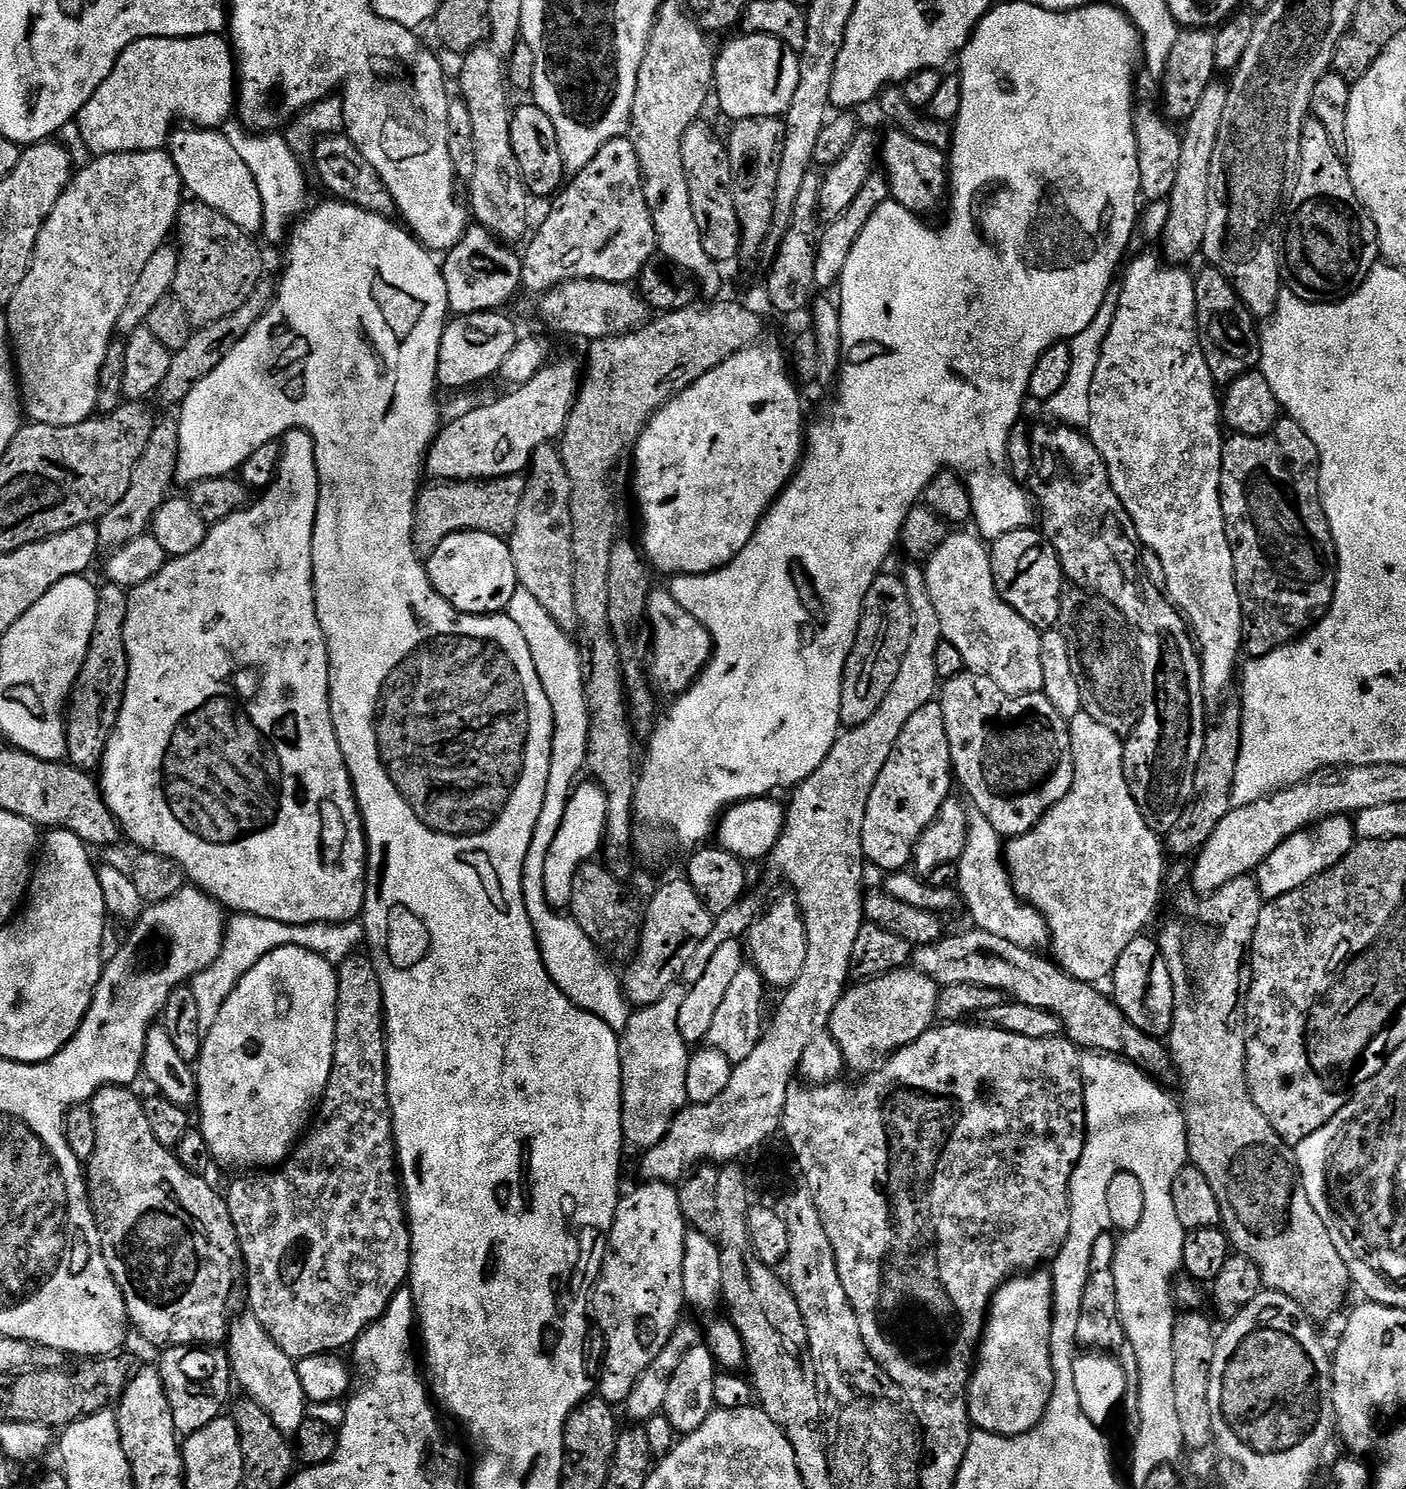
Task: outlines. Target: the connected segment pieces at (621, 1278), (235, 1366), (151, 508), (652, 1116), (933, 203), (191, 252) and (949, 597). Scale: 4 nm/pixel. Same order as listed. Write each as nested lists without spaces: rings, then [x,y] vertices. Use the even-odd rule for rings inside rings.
[[[644,1182],[641,1185],[641,1188],[634,1189],[629,1196],[627,1193],[616,1208],[614,1222],[612,1223],[611,1230],[608,1232],[608,1248],[604,1252],[604,1261],[600,1264],[600,1274],[590,1292],[590,1312],[594,1317],[595,1327],[596,1324],[600,1327],[600,1332],[604,1335],[605,1342],[608,1343],[608,1357],[604,1360],[604,1373],[601,1374],[600,1380],[598,1376],[598,1396],[599,1399],[613,1406],[623,1405],[627,1401],[628,1396],[638,1382],[638,1378],[646,1370],[646,1366],[650,1366],[650,1362],[654,1362],[654,1358],[658,1358],[658,1354],[662,1354],[666,1342],[670,1342],[674,1330],[682,1322],[683,1316],[680,1315],[683,1314],[684,1308],[686,1309],[684,1287],[682,1286],[682,1258],[686,1250],[686,1234],[690,1229],[682,1214],[679,1191],[671,1184],[662,1184],[659,1182]]]
[[[245,1314],[229,1325],[226,1351],[235,1383],[239,1383],[246,1390],[245,1395],[262,1407],[282,1434],[294,1436],[308,1418],[308,1399],[298,1378],[297,1363],[271,1340],[256,1316],[251,1314]]]
[[[172,418],[159,421],[151,432],[146,450],[131,475],[130,487],[126,490],[125,497],[97,523],[101,549],[115,550],[149,531],[157,509],[167,499],[166,489],[175,481],[179,430],[179,421]]]
[[[676,983],[663,998],[649,1007],[637,1009],[620,1037],[619,1058],[623,1074],[623,1132],[629,1145],[647,1150],[668,1136],[674,1117],[689,1103],[687,1068],[690,1046],[678,1029],[678,1014],[689,987]]]
[[[892,130],[888,137],[883,137],[878,148],[878,160],[882,165],[882,172],[888,179],[888,186],[891,192],[891,199],[897,204],[901,204],[906,210],[910,210],[915,216],[927,217],[927,212],[932,212],[940,203],[945,203],[950,192],[950,160],[943,151],[928,146],[923,142],[918,142],[917,138],[912,138],[910,134],[899,130]]]
[[[195,198],[181,203],[180,212],[176,216],[176,226],[174,229],[175,239],[180,239],[178,243],[177,277],[174,278],[174,294],[186,306],[190,322],[194,326],[203,326],[210,322],[218,322],[218,318],[226,318],[226,314],[234,314],[250,294],[259,286],[260,281],[265,279],[264,256],[260,253],[260,248],[255,244],[253,237],[249,233],[243,232],[230,218],[226,218],[216,208],[206,206],[202,201]]]
[[[956,530],[947,535],[940,548],[926,561],[924,568],[928,597],[930,602],[934,602],[934,610],[938,610],[938,622],[942,622],[944,639],[958,649],[958,654],[962,654],[965,669],[989,676],[1009,696],[1039,692],[1044,686],[1040,661],[1041,633],[998,594],[992,573],[992,558],[985,541],[979,535],[971,536],[964,531],[968,530]]]

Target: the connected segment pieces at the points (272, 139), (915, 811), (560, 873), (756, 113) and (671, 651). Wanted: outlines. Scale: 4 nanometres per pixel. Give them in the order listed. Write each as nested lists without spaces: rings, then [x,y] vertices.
[[[231,118],[224,123],[220,131],[226,138],[230,146],[234,147],[242,161],[246,162],[254,180],[258,185],[258,192],[262,196],[264,210],[264,227],[262,236],[272,244],[283,245],[287,241],[291,224],[307,209],[306,205],[306,176],[302,166],[303,161],[299,159],[287,142],[283,135],[278,132],[251,132],[239,119]]]
[[[933,702],[922,706],[910,722],[898,734],[898,742],[886,758],[886,766],[882,766],[882,774],[874,782],[874,790],[870,790],[870,802],[866,802],[866,822],[862,822],[862,846],[864,858],[869,865],[881,868],[884,874],[891,874],[907,869],[912,864],[912,852],[922,834],[935,822],[940,808],[953,795],[954,773],[952,771],[952,755],[950,742],[946,738],[946,718],[942,718],[942,706]]]
[[[594,780],[581,781],[568,799],[566,811],[562,816],[562,825],[558,828],[557,837],[546,856],[545,877],[546,900],[552,908],[566,910],[571,907],[573,882],[576,872],[588,859],[587,850],[602,846],[607,824],[608,800],[600,785]]]
[[[740,34],[737,40],[732,40],[724,49],[719,49],[715,57],[714,96],[720,99],[720,108],[729,116],[729,121],[757,120],[763,116],[783,117],[799,84],[800,57],[792,48],[788,48],[778,38],[761,36],[759,34]]]
[[[653,591],[648,597],[648,623],[652,629],[650,645],[650,683],[668,698],[683,694],[697,680],[712,658],[712,635],[672,596],[671,591]]]

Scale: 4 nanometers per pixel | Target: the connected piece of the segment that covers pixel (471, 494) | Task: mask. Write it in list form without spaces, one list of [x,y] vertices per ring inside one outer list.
[[[504,476],[500,480],[438,480],[428,482],[416,493],[416,509],[414,510],[414,526],[412,527],[412,544],[416,547],[416,554],[427,558],[450,538],[450,534],[459,532],[481,532],[501,538],[512,535],[518,517],[518,508],[522,503],[525,477]]]

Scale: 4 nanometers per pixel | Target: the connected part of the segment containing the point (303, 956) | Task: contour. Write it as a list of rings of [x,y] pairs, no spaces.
[[[287,944],[284,948],[266,954],[238,982],[238,986],[226,998],[222,1010],[218,1010],[218,1018],[214,1018],[214,1026],[203,1033],[200,1046],[200,1059],[195,1065],[196,1094],[200,1106],[200,1123],[198,1129],[205,1136],[212,1152],[213,1161],[224,1168],[248,1168],[244,1170],[272,1170],[284,1163],[292,1155],[298,1141],[305,1135],[306,1129],[313,1123],[313,1109],[324,1099],[324,1091],[332,1073],[334,1062],[334,1046],[336,1045],[336,1007],[338,1006],[337,969],[326,958],[314,954],[310,950],[302,950],[298,946]]]

